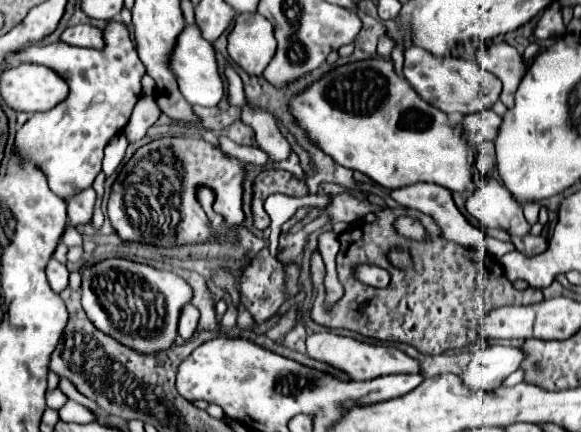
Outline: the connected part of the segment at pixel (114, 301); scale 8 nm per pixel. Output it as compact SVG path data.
M108 258L82 272L82 308L92 324L138 352L158 352L174 344L180 308L192 300L192 288L178 274L126 258Z

